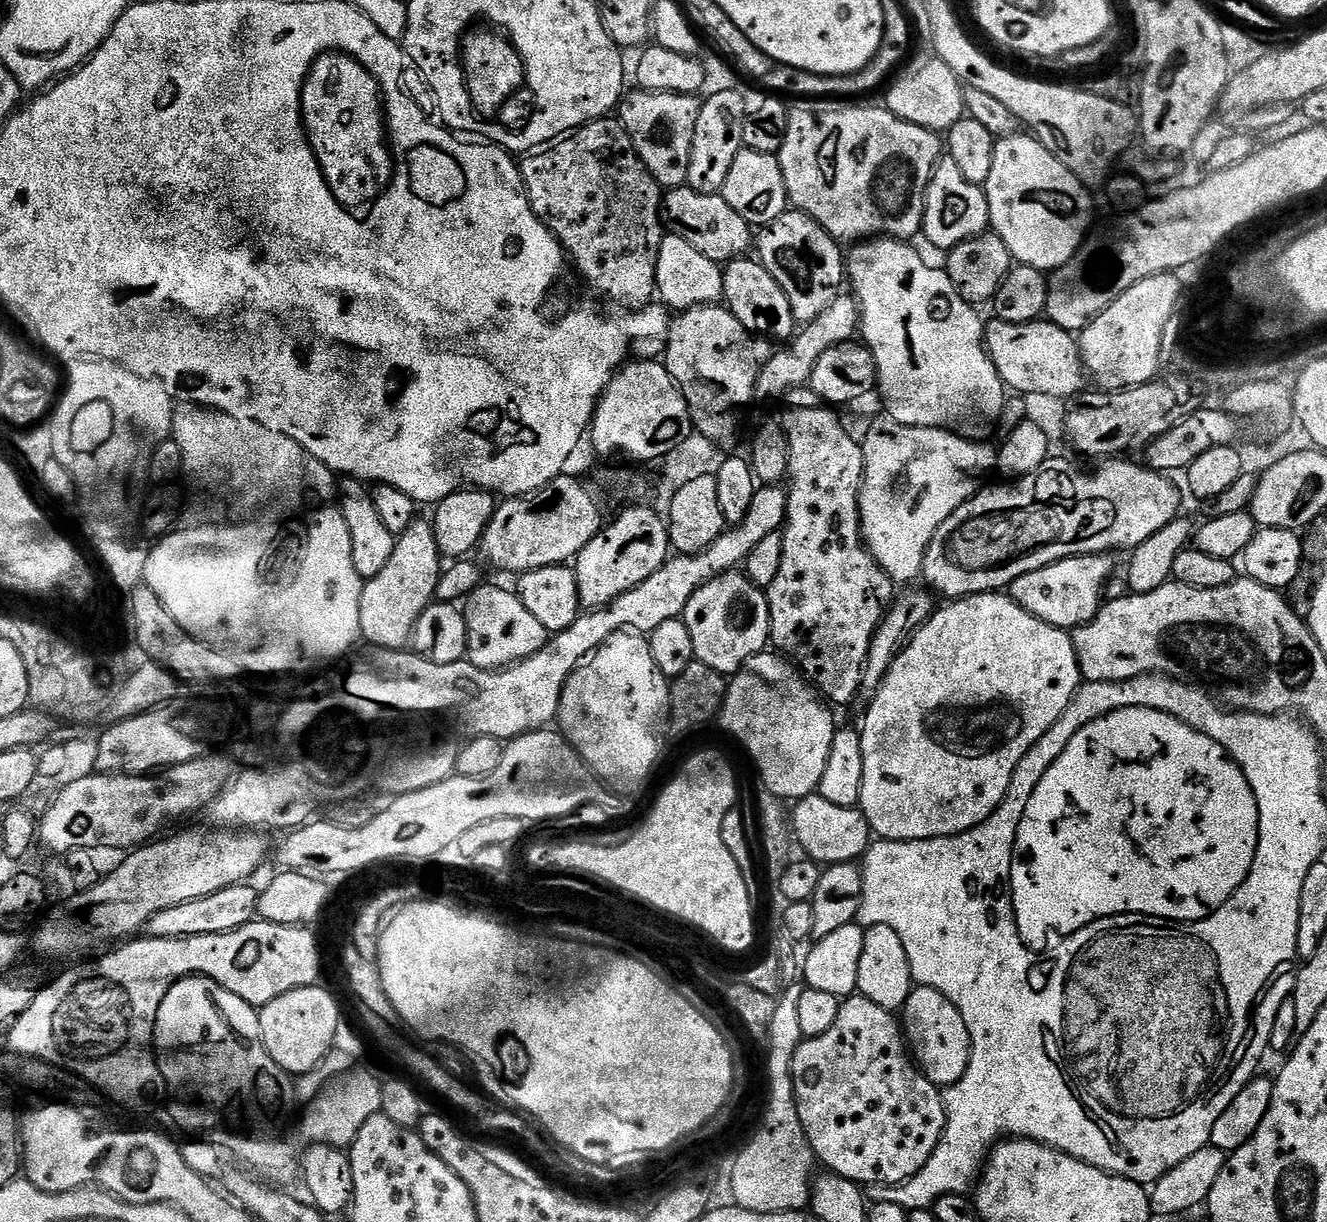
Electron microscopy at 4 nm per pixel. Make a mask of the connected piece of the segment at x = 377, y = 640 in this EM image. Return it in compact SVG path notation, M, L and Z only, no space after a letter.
M423 518L412 520L410 526L406 526L406 530L402 530L402 534L396 537L394 554L390 554L382 574L374 574L374 578L364 581L360 603L361 637L365 641L369 640L372 648L407 649L412 642L412 628L418 622L420 615L428 609L428 605L436 600L436 587L440 581L441 571L442 557L431 523Z

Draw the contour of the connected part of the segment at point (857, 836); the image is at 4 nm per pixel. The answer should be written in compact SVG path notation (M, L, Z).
M813 794L795 801L793 808L796 809L790 812L790 832L807 859L821 866L850 864L859 861L867 852L870 829L859 807L834 806L834 802L826 802L826 798Z

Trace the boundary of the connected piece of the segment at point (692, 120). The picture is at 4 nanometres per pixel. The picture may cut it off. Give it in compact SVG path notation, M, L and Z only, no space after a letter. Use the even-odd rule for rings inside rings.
M629 91L618 105L620 123L636 147L640 161L647 166L661 189L685 187L688 183L690 146L694 146L694 125L698 122L701 97L669 92L635 91Z

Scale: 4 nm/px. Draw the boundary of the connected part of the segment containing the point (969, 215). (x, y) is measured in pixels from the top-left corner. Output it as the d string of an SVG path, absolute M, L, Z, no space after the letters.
M944 158L936 165L928 192L924 196L923 239L928 239L936 248L950 250L970 238L989 231L988 196L983 187L974 182L966 182L962 170L952 160Z

